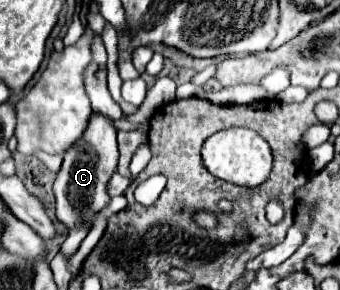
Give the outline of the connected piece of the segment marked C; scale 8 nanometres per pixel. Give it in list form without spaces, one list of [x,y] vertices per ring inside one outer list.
[[[92,114],[90,128],[86,128],[86,136],[66,152],[62,168],[54,182],[54,196],[56,196],[56,216],[66,226],[74,224],[88,224],[92,226],[92,214],[106,208],[110,196],[106,194],[106,184],[110,176],[116,172],[118,164],[118,144],[116,144],[116,130],[112,120],[100,114]]]

